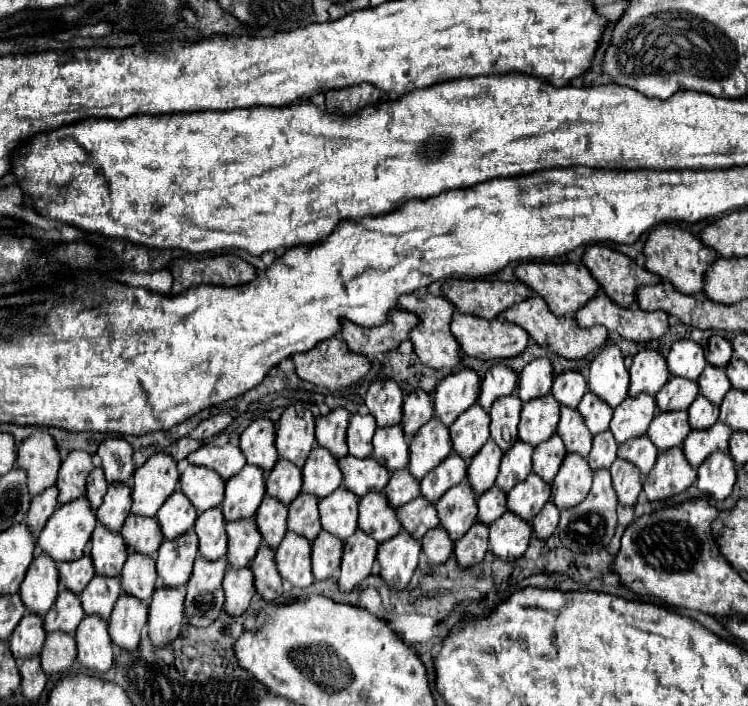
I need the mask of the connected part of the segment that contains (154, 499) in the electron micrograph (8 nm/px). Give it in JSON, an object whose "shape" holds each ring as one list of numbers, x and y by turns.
{"shape":[[154,455,132,475,132,511,134,515,154,517,164,501,178,487,176,461,170,455]]}

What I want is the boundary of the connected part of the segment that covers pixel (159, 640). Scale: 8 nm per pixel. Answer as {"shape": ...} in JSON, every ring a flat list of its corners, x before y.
{"shape":[[158,587,150,601,148,637,154,645,170,645,178,637,184,619,184,587]]}

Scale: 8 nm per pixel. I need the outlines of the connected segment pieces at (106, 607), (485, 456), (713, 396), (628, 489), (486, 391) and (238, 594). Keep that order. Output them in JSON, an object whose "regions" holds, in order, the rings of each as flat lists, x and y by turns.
{"regions":[[[94,575,90,585,80,593,82,609,86,615,98,615,102,619,110,619,112,607,118,601,122,589,116,577,100,577]],[[490,439,480,449,480,453,470,461,468,481,470,481,470,487,476,497,486,493,490,487,494,487,494,481,496,481,496,475,500,469,500,459,502,459,500,447]],[[706,365,706,369,702,371,702,375,698,377,698,387,700,393,712,403,712,405,720,405,724,395,730,391,730,381,724,373,724,369]],[[616,459,614,465,610,467,610,473,612,473,614,491,618,495,618,503,634,507,642,493,642,477,638,469,634,469,634,465,630,465,628,461]],[[494,365,486,375,484,375,484,381,482,381,482,389,480,389,480,407,488,413,492,403,498,399,498,397,508,397,516,391,516,373,512,369,508,369,506,365]],[[250,567,226,569,226,577,224,577,222,587,224,587,224,593,226,593,224,613,230,615,230,617,240,617,248,609,252,595,256,593]]]}

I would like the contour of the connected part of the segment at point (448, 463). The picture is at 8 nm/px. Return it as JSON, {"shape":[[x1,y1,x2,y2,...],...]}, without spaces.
{"shape":[[450,453,436,469,432,469,422,481,420,481,420,491,422,497,430,503,436,503,450,487,458,485,466,477,466,461]]}

